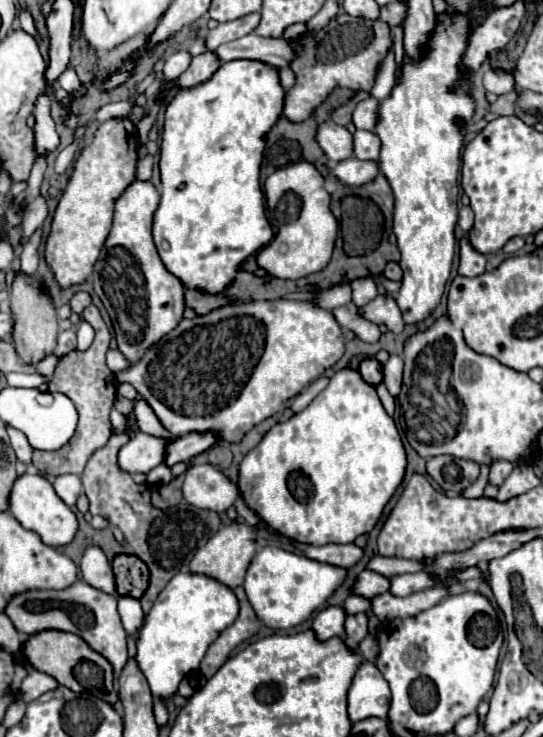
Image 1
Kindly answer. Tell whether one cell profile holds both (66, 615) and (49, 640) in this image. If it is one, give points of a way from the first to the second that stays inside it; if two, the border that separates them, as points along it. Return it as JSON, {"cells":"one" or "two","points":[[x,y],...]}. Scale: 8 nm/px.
{"cells":"two","points":[[27,637],[46,630],[74,633],[79,635],[81,639],[84,639],[91,649],[103,655],[106,659]]}

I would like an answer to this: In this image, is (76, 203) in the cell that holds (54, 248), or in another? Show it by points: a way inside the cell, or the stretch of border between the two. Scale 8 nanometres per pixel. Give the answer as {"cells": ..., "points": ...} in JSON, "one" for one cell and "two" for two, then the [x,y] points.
{"cells":"one","points":[[71,227]]}

